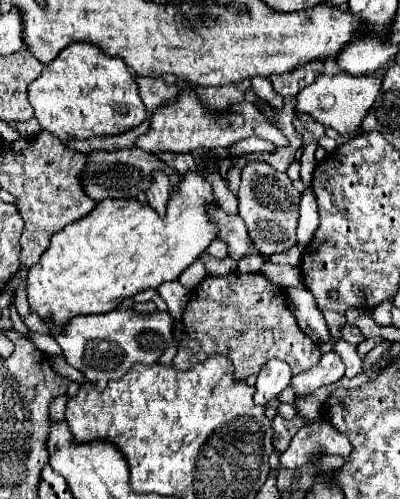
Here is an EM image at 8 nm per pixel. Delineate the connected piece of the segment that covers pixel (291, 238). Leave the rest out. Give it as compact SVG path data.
M253 161L243 169L243 181L239 187L239 215L243 217L249 237L263 255L283 253L297 243L297 219L299 219L301 195L293 187L287 173L275 171L271 165Z

